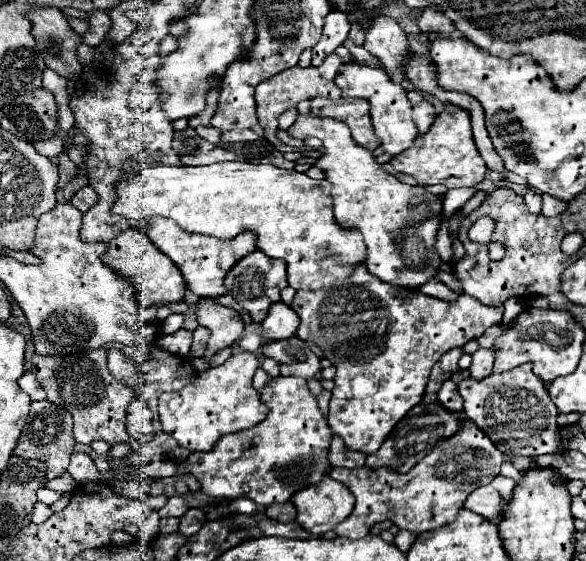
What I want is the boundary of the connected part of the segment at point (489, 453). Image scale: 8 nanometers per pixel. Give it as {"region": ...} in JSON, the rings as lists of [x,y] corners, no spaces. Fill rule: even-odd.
{"region":[[[465,424],[445,444],[429,452],[417,466],[413,466],[405,474],[393,472],[389,468],[333,468],[329,476],[349,486],[357,500],[351,516],[347,516],[345,522],[337,524],[333,532],[337,536],[355,540],[367,536],[371,526],[383,520],[391,520],[401,530],[409,530],[413,534],[451,524],[475,486],[479,486],[485,476],[495,474],[493,470],[489,470],[493,466],[489,462],[503,462],[501,450],[485,436],[485,432],[481,432],[481,428],[477,428],[475,424]]]}

